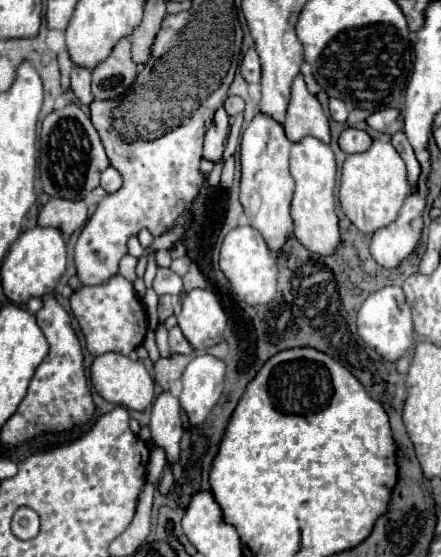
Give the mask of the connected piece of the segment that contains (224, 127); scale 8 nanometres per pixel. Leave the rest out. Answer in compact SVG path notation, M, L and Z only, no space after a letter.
M217 109L213 125L209 127L207 135L205 135L205 145L203 145L203 159L207 161L221 161L223 159L223 149L225 149L225 141L229 135L229 115L225 113L225 109Z

